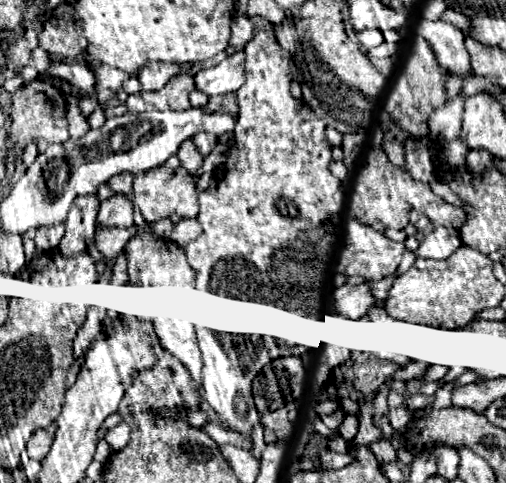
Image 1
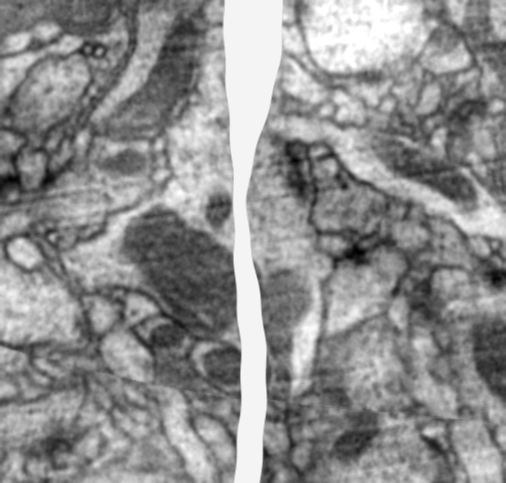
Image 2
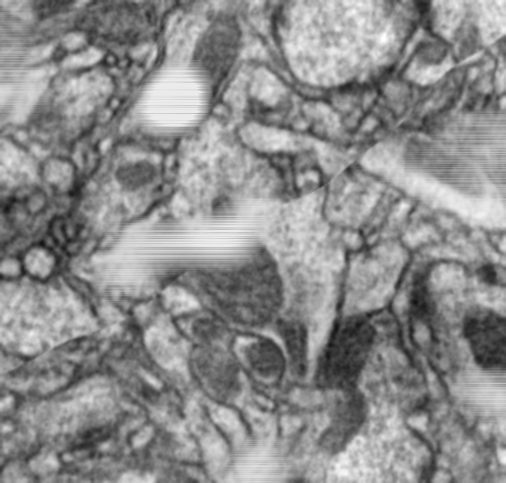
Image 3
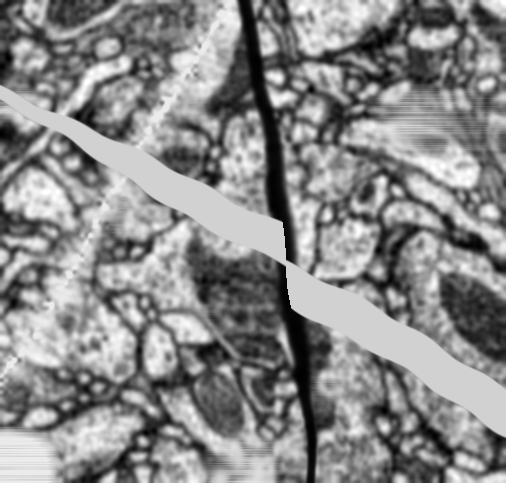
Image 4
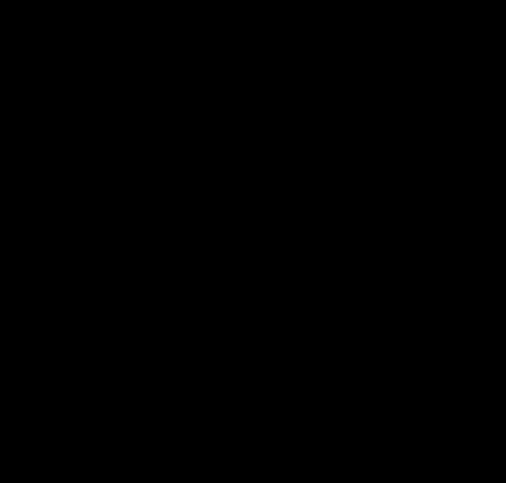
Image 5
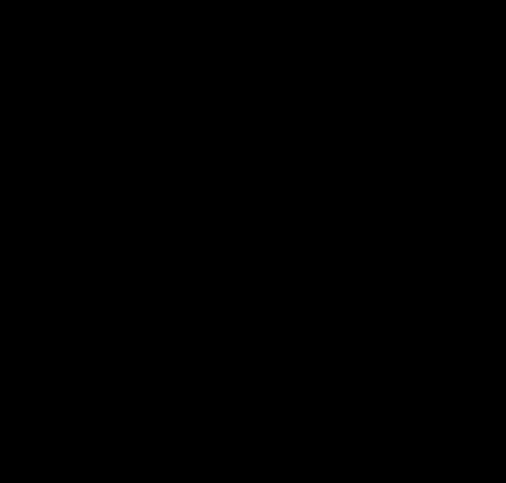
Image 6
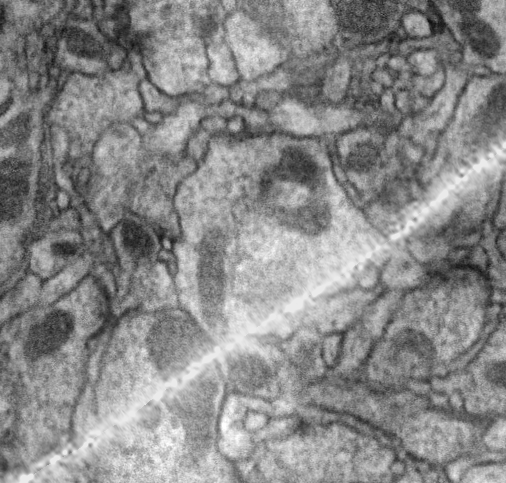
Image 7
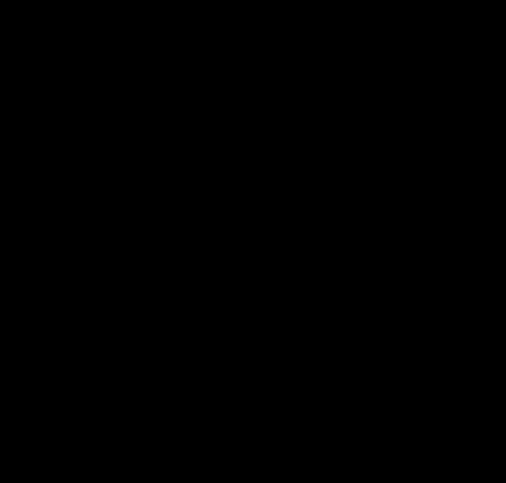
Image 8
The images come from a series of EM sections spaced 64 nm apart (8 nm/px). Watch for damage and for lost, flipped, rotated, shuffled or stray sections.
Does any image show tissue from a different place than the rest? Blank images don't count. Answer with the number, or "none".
none

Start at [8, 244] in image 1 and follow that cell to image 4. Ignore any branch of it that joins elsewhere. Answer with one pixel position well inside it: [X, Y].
[488, 211]

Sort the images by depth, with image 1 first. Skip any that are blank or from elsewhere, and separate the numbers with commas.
1, 2, 3, 4, 7

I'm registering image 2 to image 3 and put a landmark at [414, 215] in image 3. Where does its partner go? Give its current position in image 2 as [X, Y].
[408, 221]

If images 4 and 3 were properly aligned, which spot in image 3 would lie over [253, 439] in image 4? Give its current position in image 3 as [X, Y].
[251, 408]

